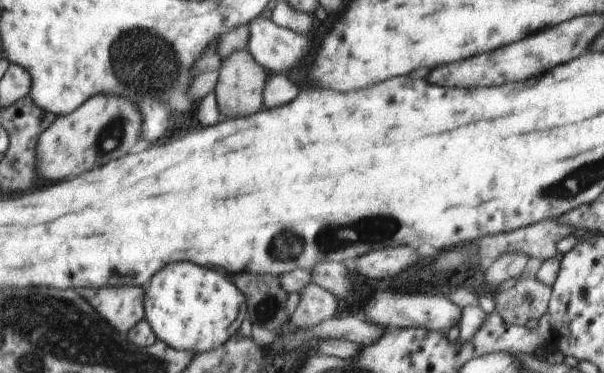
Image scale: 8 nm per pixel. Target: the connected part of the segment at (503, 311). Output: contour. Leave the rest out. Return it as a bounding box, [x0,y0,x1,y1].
[493,277,552,325]

